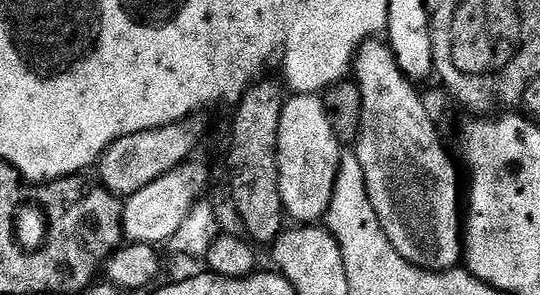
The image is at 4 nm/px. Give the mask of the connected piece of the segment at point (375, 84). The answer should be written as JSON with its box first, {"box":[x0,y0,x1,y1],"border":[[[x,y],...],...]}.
{"box":[353,39,463,273],"border":[[[372,39],[363,42],[363,46],[360,47],[358,53],[355,54],[355,63],[353,66],[353,80],[355,84],[358,85],[359,90],[361,91],[361,107],[363,108],[363,110],[361,111],[361,131],[359,132],[359,140],[357,144],[354,146],[353,152],[360,159],[361,168],[365,173],[365,187],[368,188],[369,201],[373,205],[373,210],[377,213],[377,219],[380,220],[380,225],[384,228],[385,235],[389,239],[389,243],[393,243],[393,247],[397,251],[397,255],[401,255],[402,257],[404,257],[406,261],[408,261],[409,263],[413,263],[414,265],[416,265],[417,267],[421,267],[422,269],[428,269],[429,271],[433,271],[434,273],[445,273],[449,269],[456,268],[456,266],[458,266],[460,262],[463,261],[463,225],[461,224],[461,185],[459,189],[460,170],[457,168],[457,165],[457,170],[455,170],[455,165],[453,162],[451,162],[451,157],[449,154],[447,154],[447,149],[445,146],[443,146],[442,139],[439,138],[438,127],[440,126],[437,124],[437,121],[435,119],[430,117],[430,113],[428,111],[425,111],[425,103],[423,102],[420,90],[415,90],[418,88],[416,88],[413,82],[410,80],[410,78],[408,78],[402,73],[402,69],[398,66],[397,59],[394,57],[394,53],[391,50],[390,46],[387,43],[384,43],[382,40]]]}

